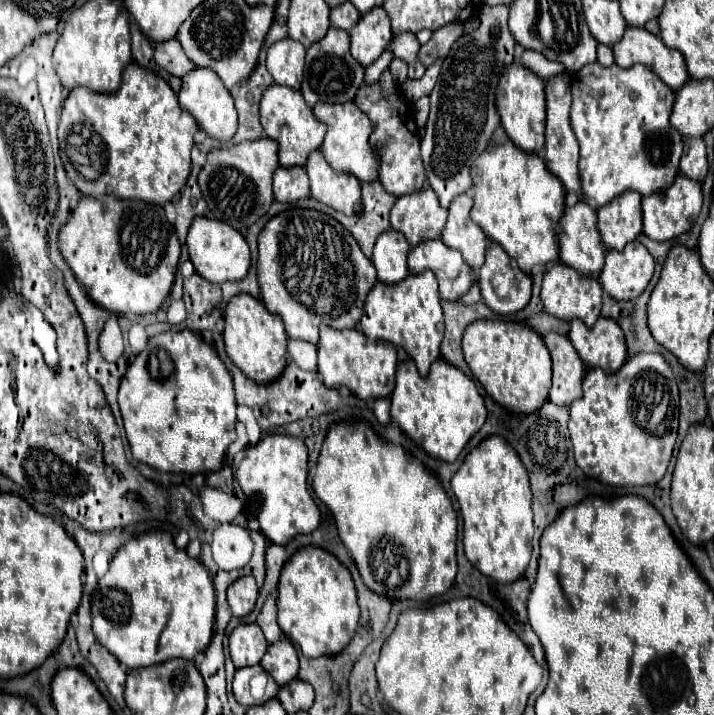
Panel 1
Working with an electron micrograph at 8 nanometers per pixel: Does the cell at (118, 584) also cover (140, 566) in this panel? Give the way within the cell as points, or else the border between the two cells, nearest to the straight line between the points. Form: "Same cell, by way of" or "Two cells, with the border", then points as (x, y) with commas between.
Same cell, by way of (135, 582)

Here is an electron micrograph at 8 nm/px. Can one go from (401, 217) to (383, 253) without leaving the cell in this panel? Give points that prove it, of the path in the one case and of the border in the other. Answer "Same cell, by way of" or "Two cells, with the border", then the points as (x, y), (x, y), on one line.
Two cells, with the border (391, 228), (394, 228), (396, 231), (399, 231), (401, 234), (404, 234), (405, 238), (408, 240), (408, 243), (411, 245), (411, 248)

